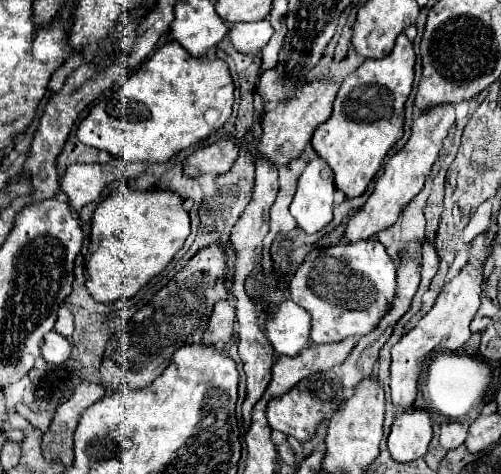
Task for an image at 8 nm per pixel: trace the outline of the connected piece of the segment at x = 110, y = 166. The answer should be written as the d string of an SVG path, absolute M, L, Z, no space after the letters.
M111 156L107 164L73 164L59 180L59 190L67 196L71 210L79 212L85 204L99 198L101 190L117 178L133 178L145 170L141 162Z

